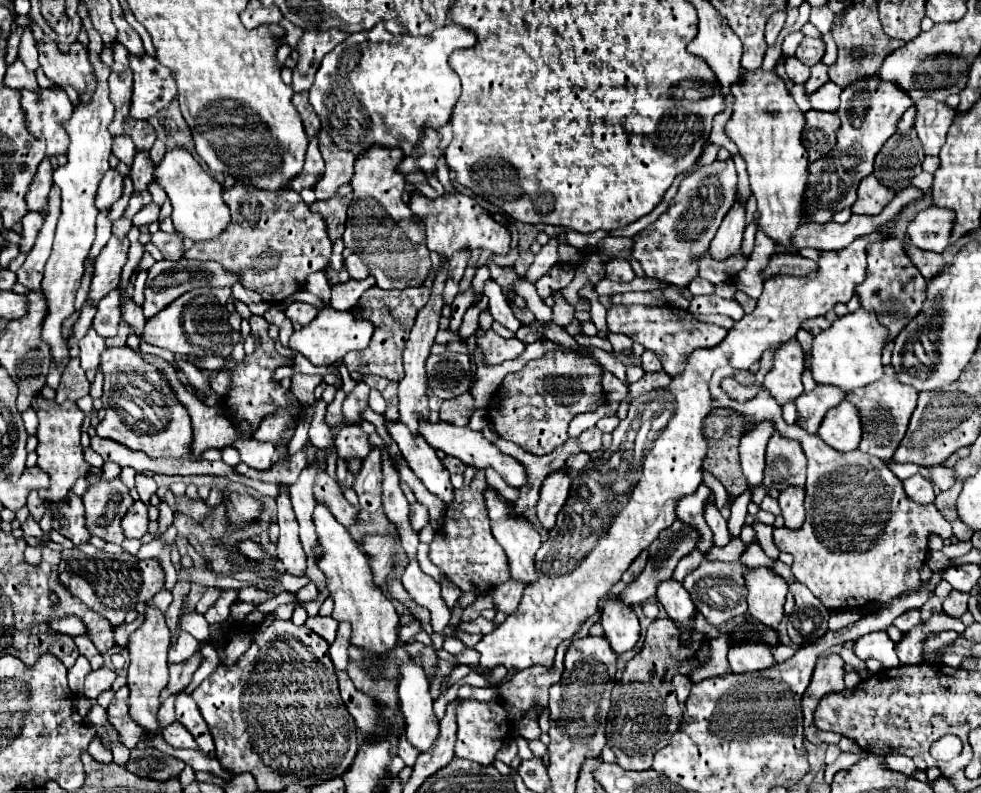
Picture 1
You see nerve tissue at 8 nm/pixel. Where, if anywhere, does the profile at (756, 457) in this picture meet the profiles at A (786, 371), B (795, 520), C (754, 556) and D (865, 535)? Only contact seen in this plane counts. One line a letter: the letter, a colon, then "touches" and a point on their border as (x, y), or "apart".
A: apart
B: apart
C: apart
D: touches (763, 423)

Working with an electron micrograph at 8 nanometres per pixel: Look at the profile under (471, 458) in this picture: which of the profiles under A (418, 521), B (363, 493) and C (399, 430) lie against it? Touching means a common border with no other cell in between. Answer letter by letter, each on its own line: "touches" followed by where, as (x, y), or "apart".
A: apart
B: apart
C: touches (426, 441)

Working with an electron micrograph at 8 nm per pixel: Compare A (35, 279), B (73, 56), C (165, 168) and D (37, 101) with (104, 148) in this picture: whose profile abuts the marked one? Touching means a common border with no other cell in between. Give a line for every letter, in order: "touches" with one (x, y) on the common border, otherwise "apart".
A: touches (54, 231)
B: touches (92, 70)
C: apart
D: touches (67, 132)

